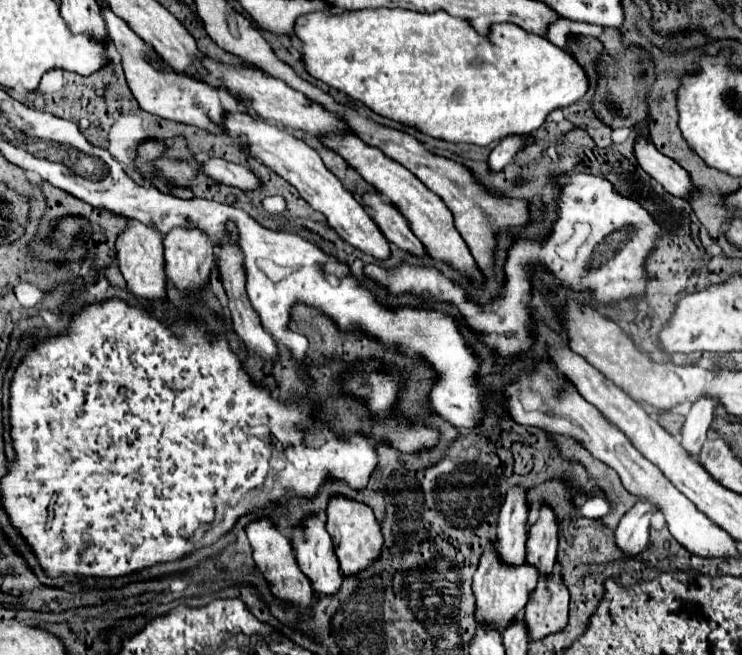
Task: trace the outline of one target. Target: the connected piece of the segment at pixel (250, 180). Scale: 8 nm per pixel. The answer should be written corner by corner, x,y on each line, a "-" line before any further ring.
209,159
209,161
205,161
203,171
209,177
213,177
215,181
219,181
223,185
237,187
241,191
255,191
261,185
251,169
247,169
243,165
237,165
237,163
229,163
225,159

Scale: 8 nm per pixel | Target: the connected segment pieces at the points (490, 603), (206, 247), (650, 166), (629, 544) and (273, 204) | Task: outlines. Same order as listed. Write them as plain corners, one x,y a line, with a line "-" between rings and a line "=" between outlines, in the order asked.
489,543
479,561
479,569
475,571
475,577
473,577
475,621
487,629
505,631
523,613
523,609
529,601
529,595
537,587
537,581
539,581
539,575
535,571
535,567
527,567
527,563
519,565
519,567
507,567
507,565
499,563
493,543
=
175,227
163,239
165,275
177,289
197,289
209,283
215,247
199,229
=
639,137
635,141
635,157
641,169
659,181
671,195
691,199
691,177
683,167
679,167
673,159
667,159
663,153
655,149
655,145
647,137
=
639,499
639,503
621,517
615,529
615,545
627,557
637,557
649,547
649,521
653,513
655,507
651,507
647,499
=
267,197
263,201
263,209
267,213
281,213
281,211
285,211
285,199
283,197

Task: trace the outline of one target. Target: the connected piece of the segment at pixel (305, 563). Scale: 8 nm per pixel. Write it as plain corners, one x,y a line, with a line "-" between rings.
319,517
305,519
303,533
295,533
295,559
297,559
299,567
301,567
301,571
309,577
317,597
331,597
331,595
335,595
339,591
341,581
343,581
343,573
341,573
339,563
335,559
331,537
325,531
325,521
321,521

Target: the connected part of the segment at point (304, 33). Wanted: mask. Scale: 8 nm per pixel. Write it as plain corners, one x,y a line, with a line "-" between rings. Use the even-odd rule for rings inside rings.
381,7
381,9
359,9
359,11
341,11
341,13
307,13
295,21
293,35
295,35
295,39
301,41
301,59
311,77
327,83
329,87
333,87
337,91
347,93
349,97
361,101
363,105
367,105
373,113
377,113
381,117
387,117
401,125
413,127
429,137
443,139
449,143
473,143
473,145
487,147
509,135
527,135
527,133
535,131
539,125
543,125
545,117
553,109
575,103
577,99
581,99
587,93
587,87
589,87
587,75
577,65
573,55
569,55
563,49
557,49
545,37
531,35
531,33
523,31
521,27
515,27
513,23
493,23
487,35
479,35
471,23
467,23
465,19
459,19
459,17
451,17
447,11
443,10
435,11
435,13
417,13
417,11
407,9

